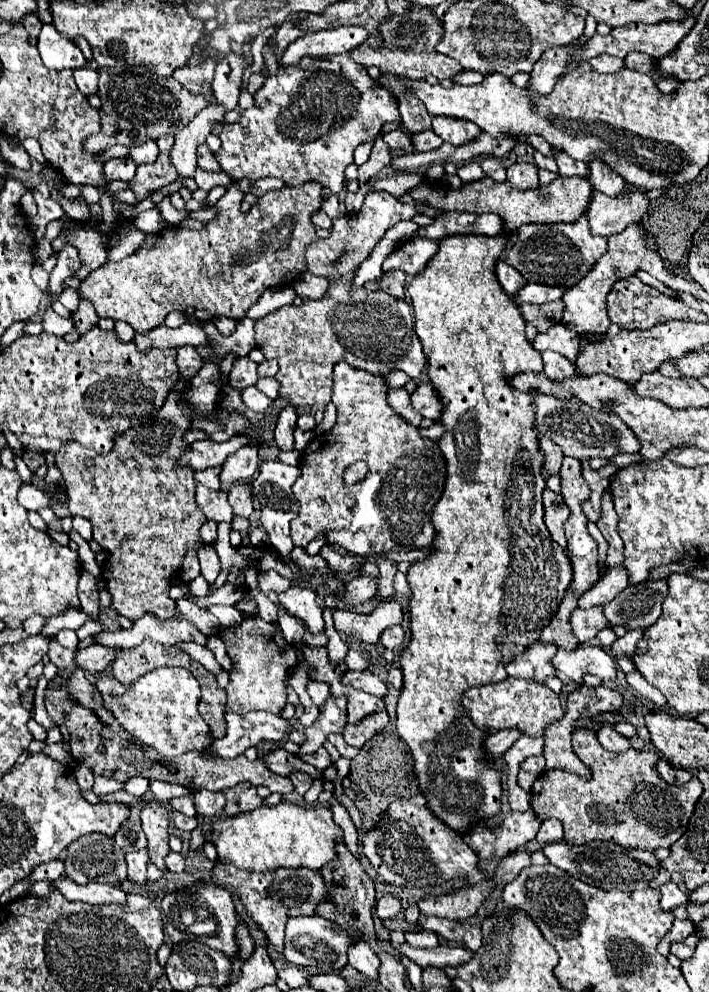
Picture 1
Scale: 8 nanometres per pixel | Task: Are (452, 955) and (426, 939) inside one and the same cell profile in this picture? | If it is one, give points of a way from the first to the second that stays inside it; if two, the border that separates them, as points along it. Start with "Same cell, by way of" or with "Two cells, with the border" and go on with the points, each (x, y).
Two cells, with the border (406, 942), (411, 947), (415, 947), (416, 949), (434, 949), (435, 947), (438, 947), (440, 944)

